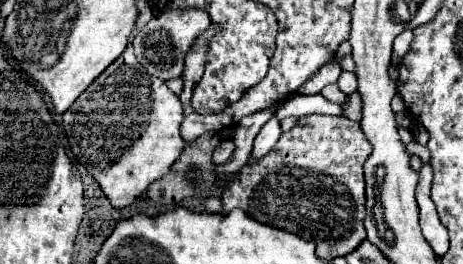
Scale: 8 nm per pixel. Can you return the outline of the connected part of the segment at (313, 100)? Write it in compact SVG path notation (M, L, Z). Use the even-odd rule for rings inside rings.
M320 93L318 95L292 95L288 97L276 111L274 117L282 121L284 117L302 117L310 113L326 113L326 115L342 115L342 107L326 101Z

